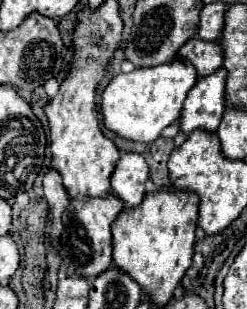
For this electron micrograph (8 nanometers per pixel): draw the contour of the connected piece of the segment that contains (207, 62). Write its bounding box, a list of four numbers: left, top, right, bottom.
[177,37,221,77]

